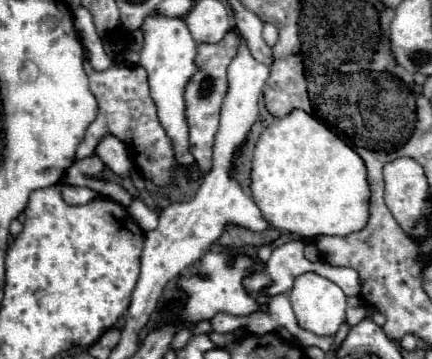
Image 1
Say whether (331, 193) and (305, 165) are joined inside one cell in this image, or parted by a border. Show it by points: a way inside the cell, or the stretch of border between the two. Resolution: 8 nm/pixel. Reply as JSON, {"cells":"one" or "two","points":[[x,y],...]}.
{"cells":"one","points":[[329,195]]}

